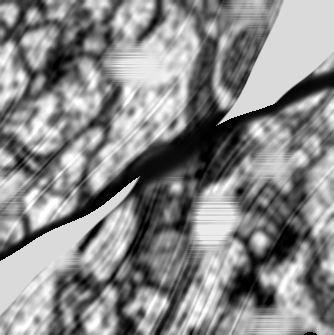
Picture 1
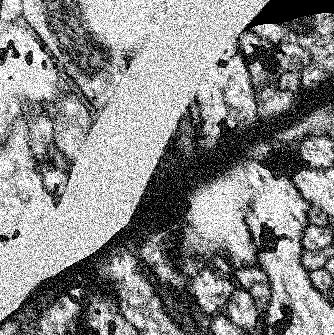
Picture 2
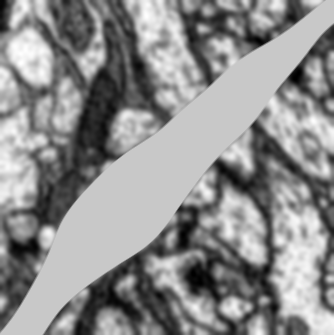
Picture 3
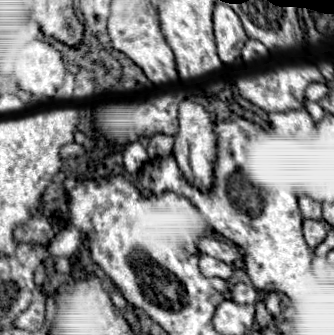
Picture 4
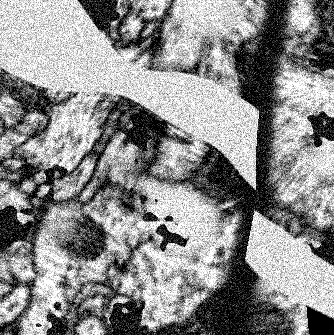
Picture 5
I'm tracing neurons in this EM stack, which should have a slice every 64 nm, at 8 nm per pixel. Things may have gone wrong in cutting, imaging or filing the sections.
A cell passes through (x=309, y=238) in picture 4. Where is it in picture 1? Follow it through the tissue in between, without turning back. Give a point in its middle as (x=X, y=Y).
(x=12, y=230)

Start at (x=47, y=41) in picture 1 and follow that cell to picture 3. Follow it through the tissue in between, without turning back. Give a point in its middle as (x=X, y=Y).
(x=314, y=76)

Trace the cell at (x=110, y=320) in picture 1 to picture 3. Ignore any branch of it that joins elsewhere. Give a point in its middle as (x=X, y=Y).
(x=257, y=328)

